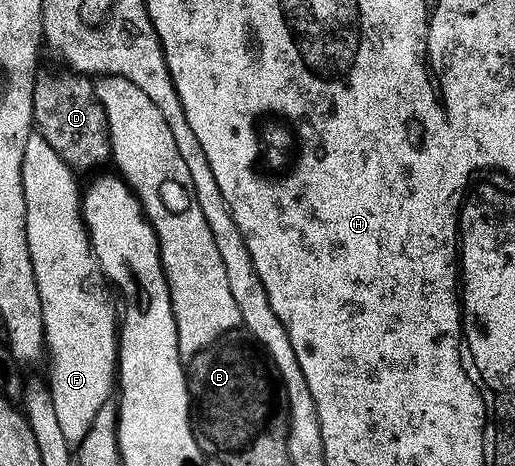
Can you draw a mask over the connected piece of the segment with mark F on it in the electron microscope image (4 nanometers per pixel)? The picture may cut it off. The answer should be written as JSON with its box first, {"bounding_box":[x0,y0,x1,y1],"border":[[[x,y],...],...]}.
{"bounding_box":[21,135,119,443],"border":[[[33,135],[25,143],[25,159],[21,167],[21,183],[25,195],[25,231],[29,243],[29,259],[33,259],[33,275],[37,279],[37,295],[41,295],[41,315],[45,331],[45,357],[51,360],[49,388],[53,408],[61,423],[65,439],[79,443],[93,425],[101,405],[113,397],[117,385],[117,358],[119,335],[117,332],[117,309],[111,306],[111,293],[107,290],[103,270],[91,251],[91,239],[81,216],[81,189],[75,186],[76,174],[45,143],[45,139]]]}

